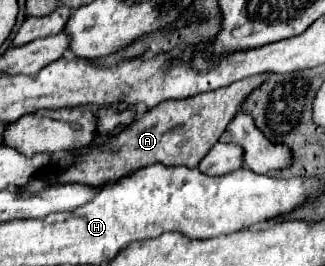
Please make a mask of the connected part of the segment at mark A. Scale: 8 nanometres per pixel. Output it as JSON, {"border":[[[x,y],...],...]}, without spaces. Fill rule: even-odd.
{"border":[[[257,74],[245,80],[239,80],[231,86],[205,92],[193,98],[185,100],[167,100],[145,114],[137,116],[137,120],[121,130],[117,136],[109,138],[103,148],[93,148],[85,156],[81,156],[75,166],[63,172],[59,176],[61,184],[69,182],[81,182],[81,184],[91,184],[99,186],[105,180],[117,180],[133,170],[139,170],[143,166],[161,162],[161,164],[183,164],[189,168],[195,168],[199,160],[217,144],[219,136],[225,132],[227,124],[235,118],[235,114],[243,108],[243,100],[261,84],[269,78],[271,74]]]}

